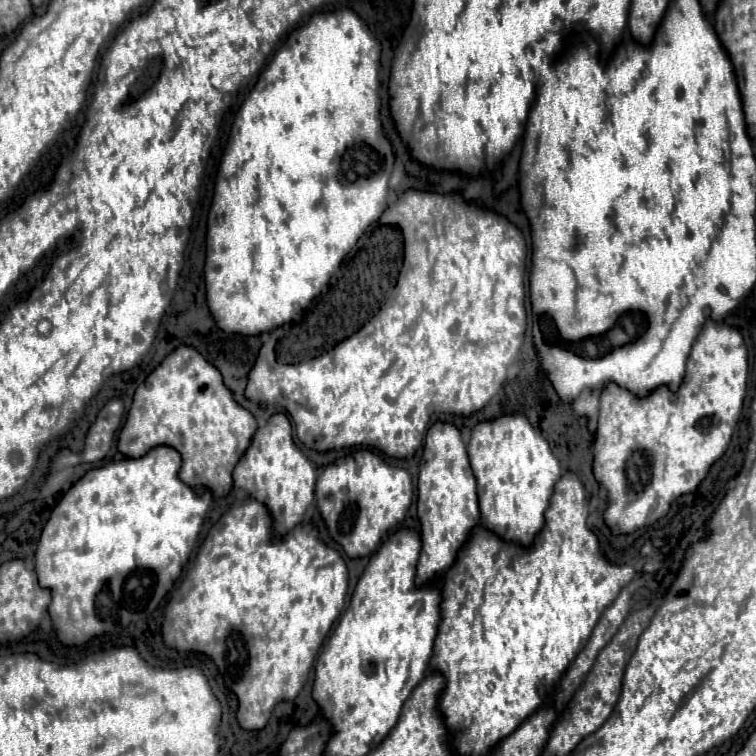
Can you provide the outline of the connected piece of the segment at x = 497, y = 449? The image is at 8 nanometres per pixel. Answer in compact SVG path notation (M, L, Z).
M502 414L500 418L482 420L474 426L468 442L468 456L470 456L472 472L478 482L480 516L484 526L500 534L504 540L516 540L528 546L544 526L544 512L548 508L554 482L562 476L560 462L554 456L548 440L530 424L530 420L524 414Z

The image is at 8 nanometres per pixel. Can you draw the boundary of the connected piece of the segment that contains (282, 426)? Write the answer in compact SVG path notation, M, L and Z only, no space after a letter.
M284 412L272 414L264 426L256 430L250 446L242 454L234 468L234 484L242 488L248 496L264 502L274 516L274 530L284 534L304 520L306 508L314 500L316 468L306 458L306 454L294 444L292 426Z

